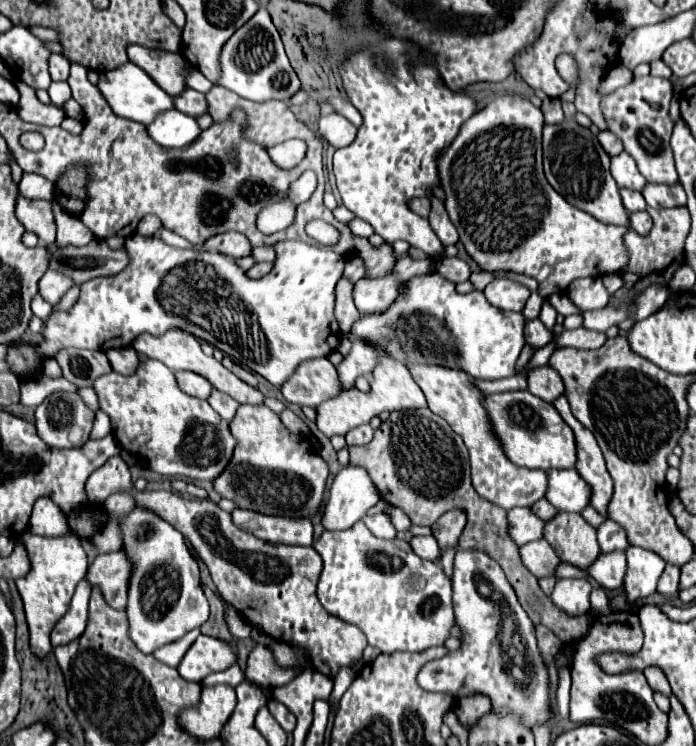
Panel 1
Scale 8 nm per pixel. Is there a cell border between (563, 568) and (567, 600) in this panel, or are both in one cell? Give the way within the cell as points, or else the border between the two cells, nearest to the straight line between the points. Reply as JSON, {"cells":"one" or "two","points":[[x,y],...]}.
{"cells":"two","points":[[558,579],[575,577],[589,578]]}

